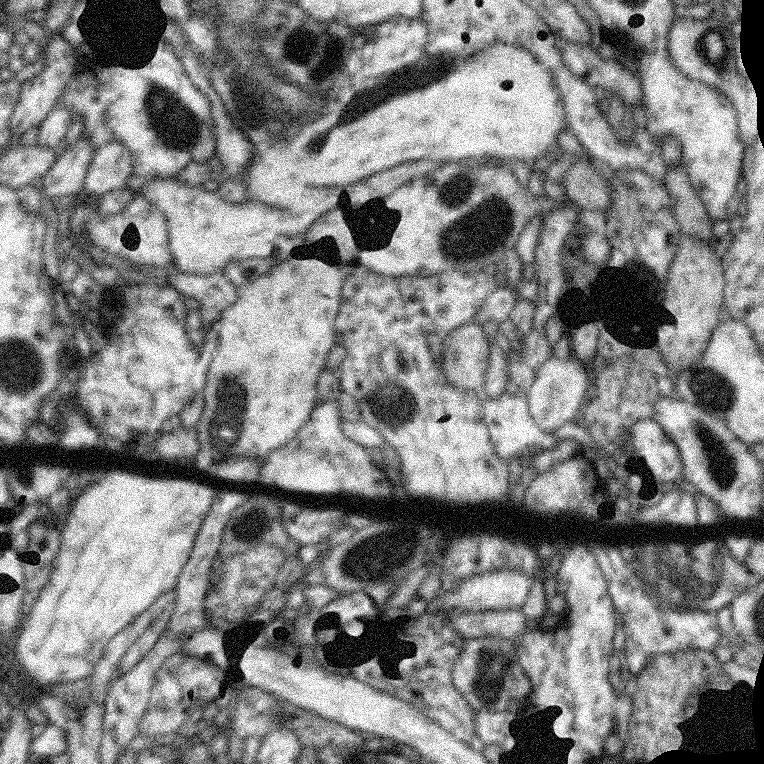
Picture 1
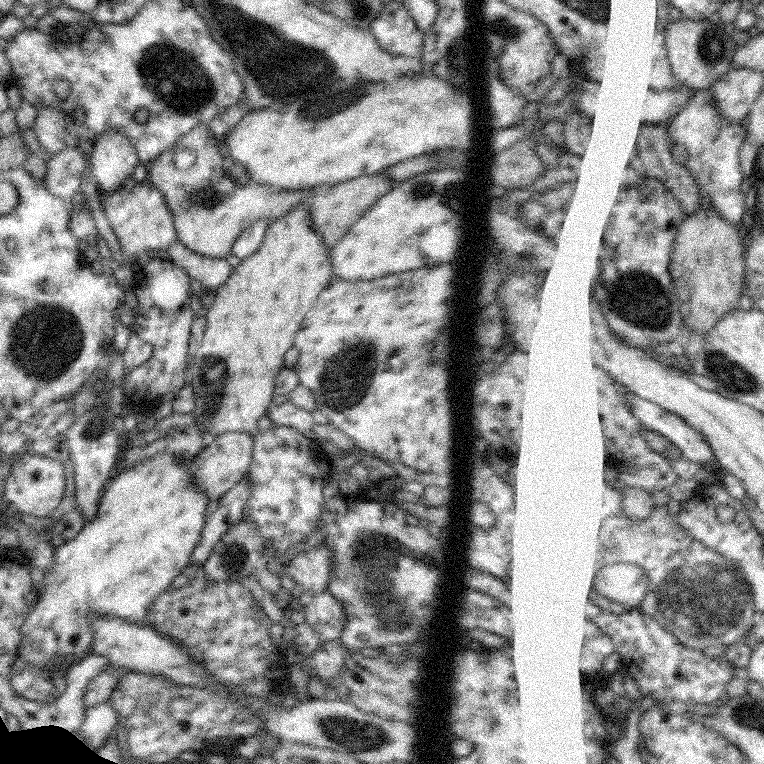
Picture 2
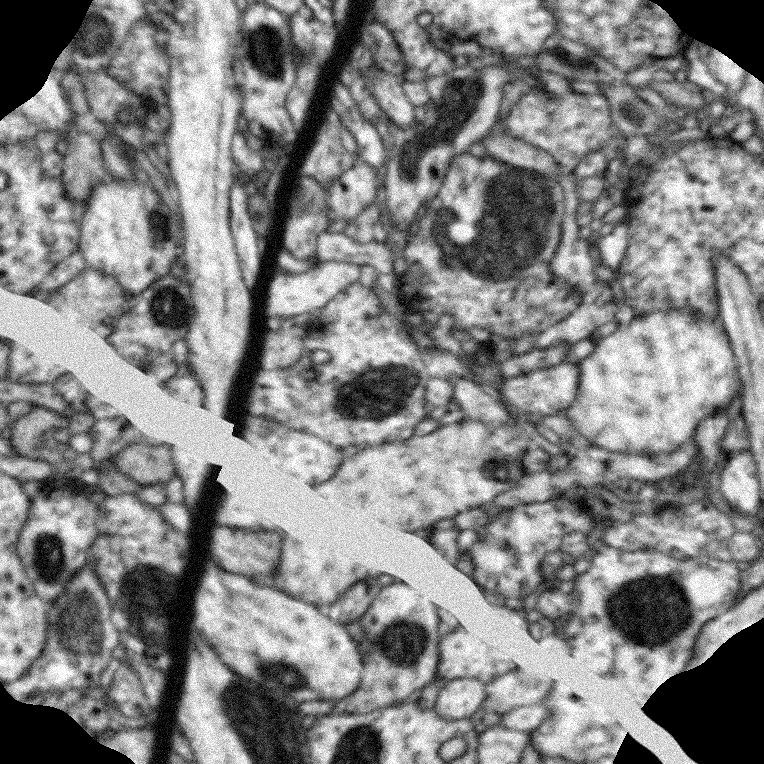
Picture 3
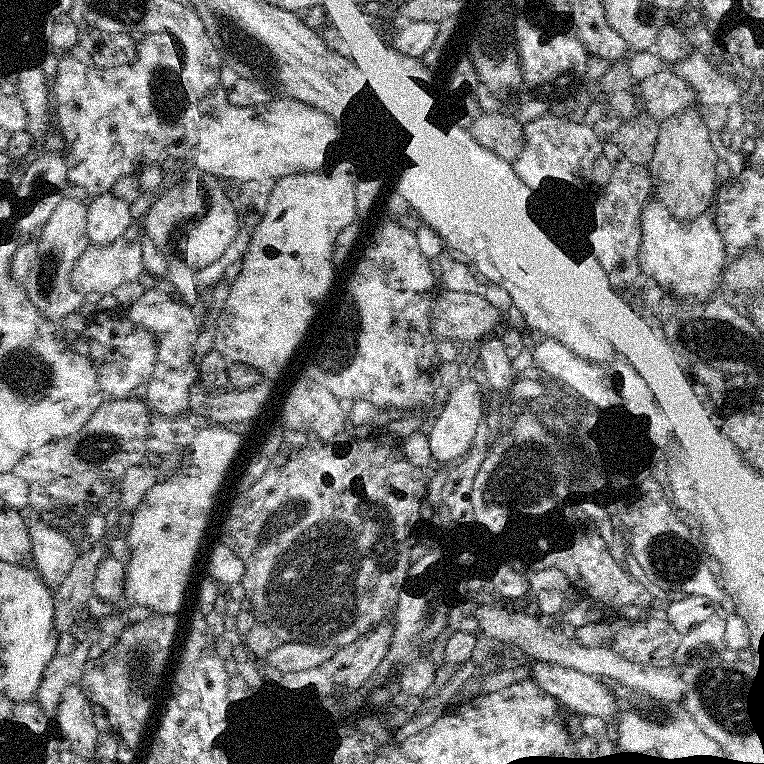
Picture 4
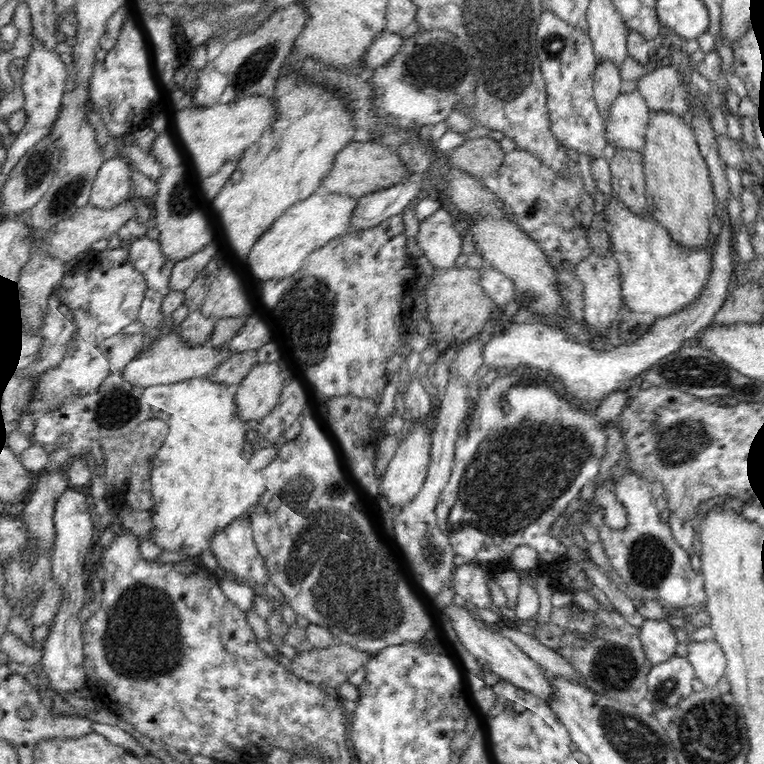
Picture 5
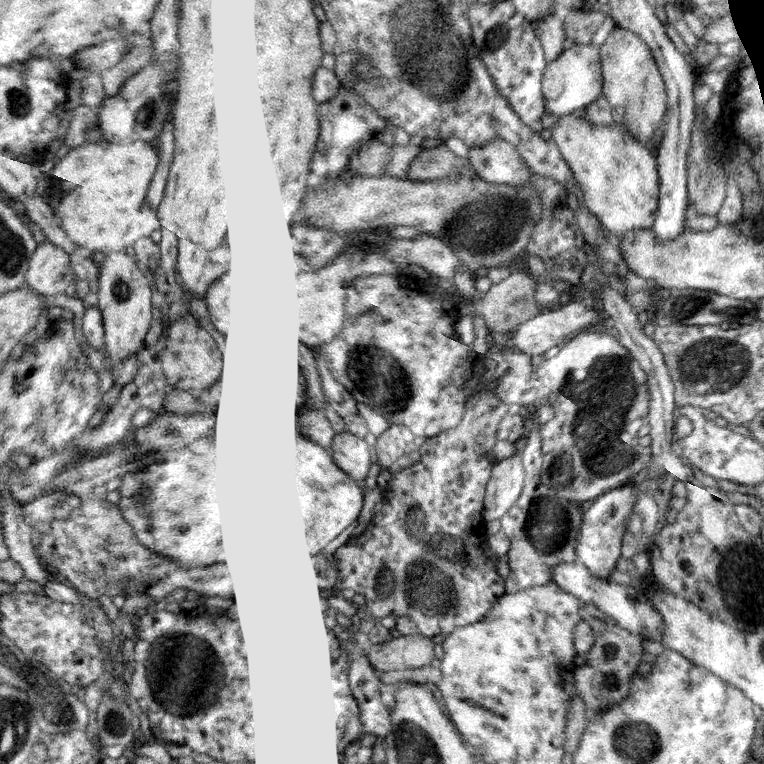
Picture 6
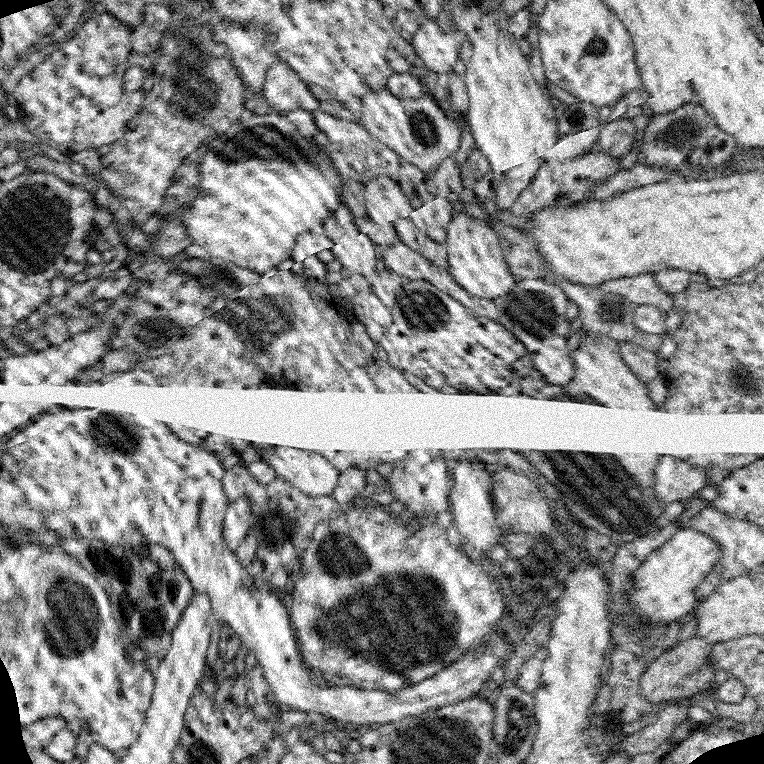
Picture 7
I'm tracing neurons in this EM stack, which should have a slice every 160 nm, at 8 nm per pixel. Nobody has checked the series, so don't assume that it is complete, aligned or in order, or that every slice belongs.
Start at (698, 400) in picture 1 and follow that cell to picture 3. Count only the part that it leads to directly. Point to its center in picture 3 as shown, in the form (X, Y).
(131, 234)

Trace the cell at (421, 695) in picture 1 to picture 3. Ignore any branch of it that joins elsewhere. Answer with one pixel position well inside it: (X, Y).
(571, 126)

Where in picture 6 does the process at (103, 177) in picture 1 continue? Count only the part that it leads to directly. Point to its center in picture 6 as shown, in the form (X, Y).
(52, 271)

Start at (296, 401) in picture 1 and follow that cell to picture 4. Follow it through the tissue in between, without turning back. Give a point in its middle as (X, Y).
(293, 275)

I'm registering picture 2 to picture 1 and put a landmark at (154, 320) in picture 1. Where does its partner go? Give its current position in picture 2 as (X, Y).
(174, 300)

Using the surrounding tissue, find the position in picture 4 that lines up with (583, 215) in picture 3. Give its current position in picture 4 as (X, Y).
(258, 622)

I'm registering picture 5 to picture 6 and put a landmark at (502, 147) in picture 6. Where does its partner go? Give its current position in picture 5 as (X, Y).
(527, 152)

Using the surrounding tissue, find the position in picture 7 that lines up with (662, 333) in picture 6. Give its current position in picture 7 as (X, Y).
(483, 693)

